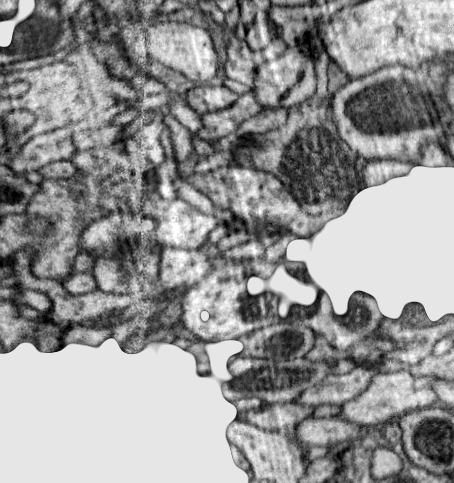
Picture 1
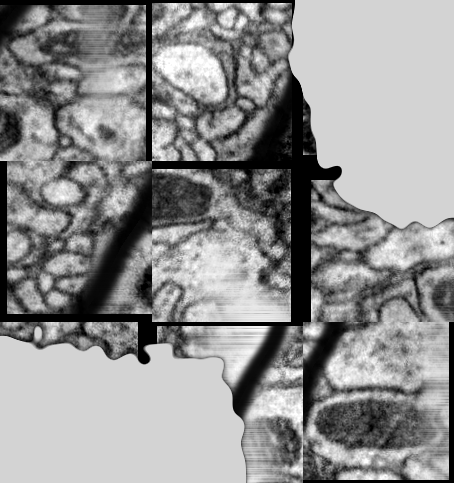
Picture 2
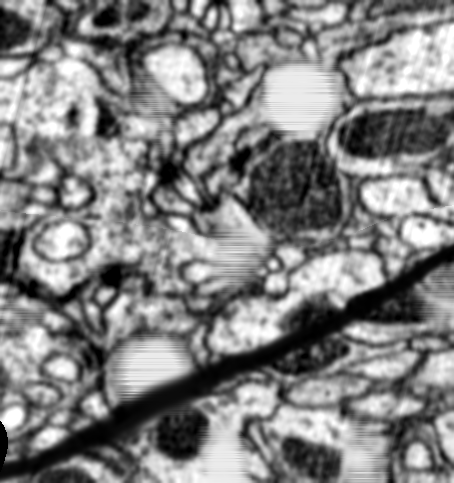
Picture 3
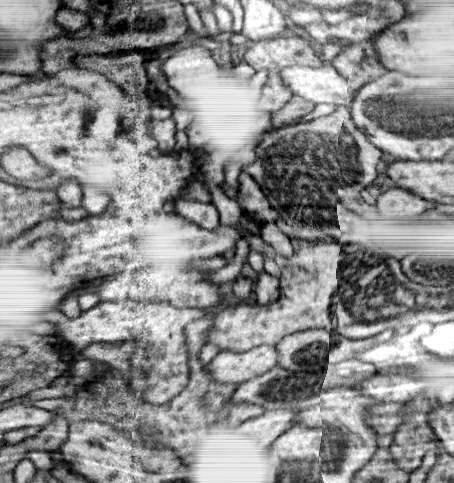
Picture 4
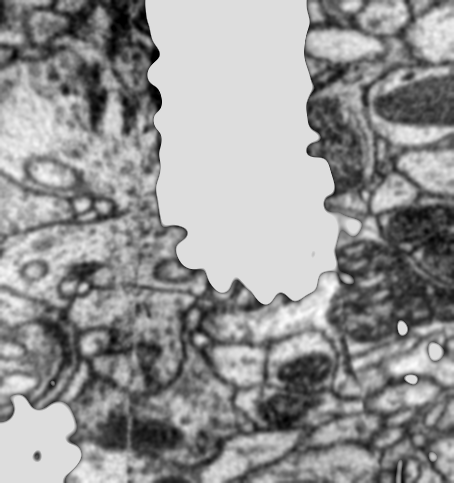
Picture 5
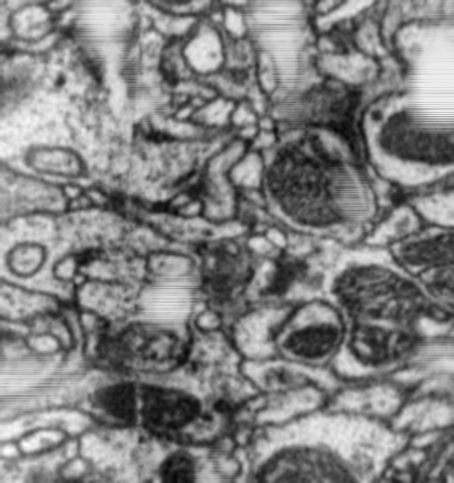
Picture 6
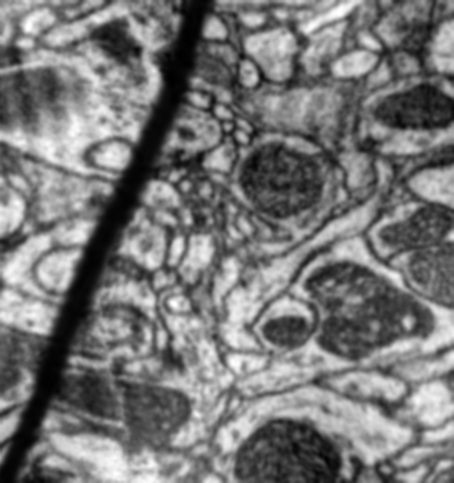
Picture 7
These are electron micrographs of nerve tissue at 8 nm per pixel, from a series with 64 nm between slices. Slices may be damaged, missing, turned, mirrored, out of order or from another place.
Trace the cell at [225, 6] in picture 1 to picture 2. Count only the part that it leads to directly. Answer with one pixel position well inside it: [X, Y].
[227, 19]

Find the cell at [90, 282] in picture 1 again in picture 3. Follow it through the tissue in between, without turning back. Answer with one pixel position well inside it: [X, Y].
[108, 292]

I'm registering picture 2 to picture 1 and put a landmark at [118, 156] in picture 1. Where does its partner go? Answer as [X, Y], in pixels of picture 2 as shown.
[121, 330]

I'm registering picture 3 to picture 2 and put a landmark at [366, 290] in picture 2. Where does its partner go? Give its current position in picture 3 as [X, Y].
[383, 425]

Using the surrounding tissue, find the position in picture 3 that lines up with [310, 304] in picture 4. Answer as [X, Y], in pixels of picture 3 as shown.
[323, 307]

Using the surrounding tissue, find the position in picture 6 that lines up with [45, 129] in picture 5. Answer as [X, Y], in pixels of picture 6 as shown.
[34, 116]

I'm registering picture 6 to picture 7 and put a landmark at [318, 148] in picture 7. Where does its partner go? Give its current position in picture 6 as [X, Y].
[346, 161]

